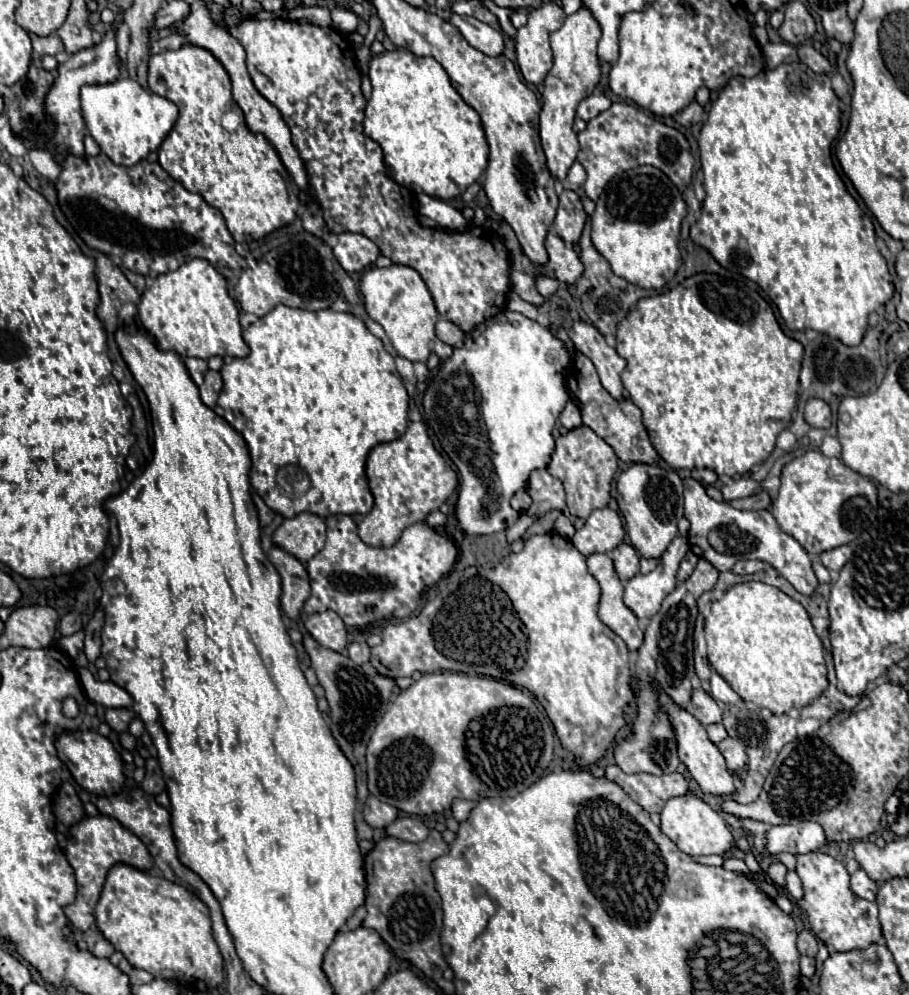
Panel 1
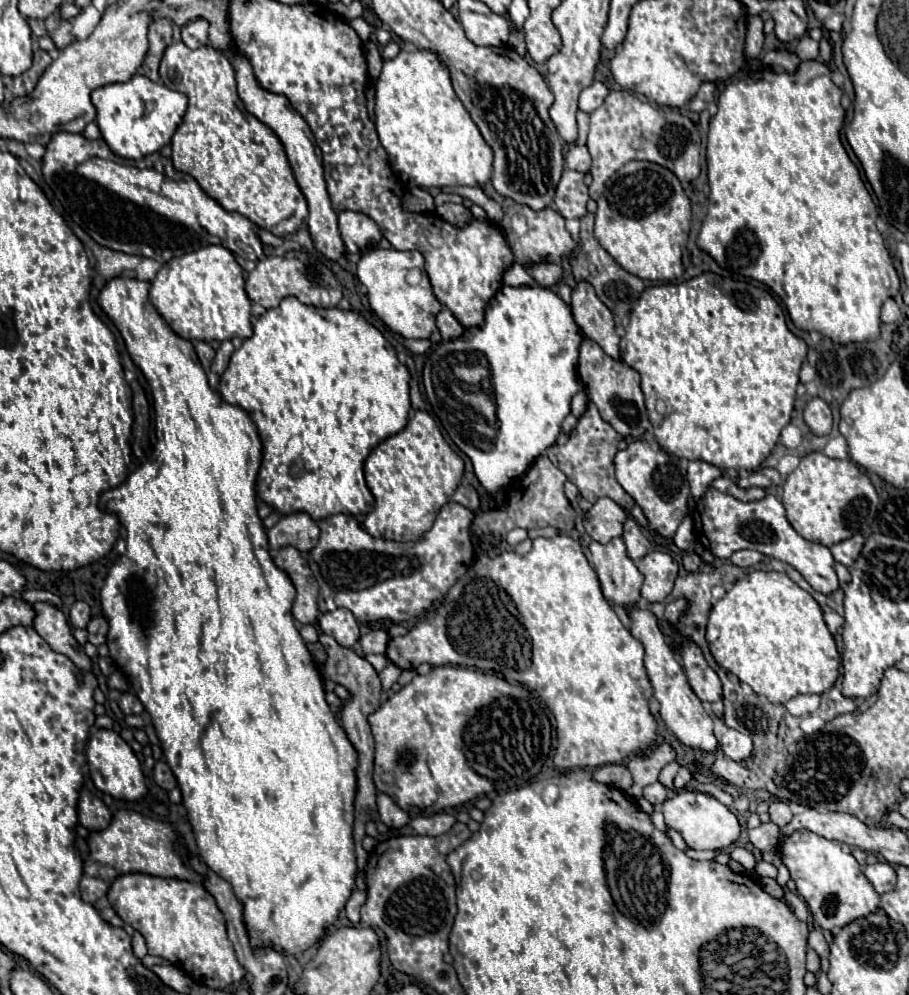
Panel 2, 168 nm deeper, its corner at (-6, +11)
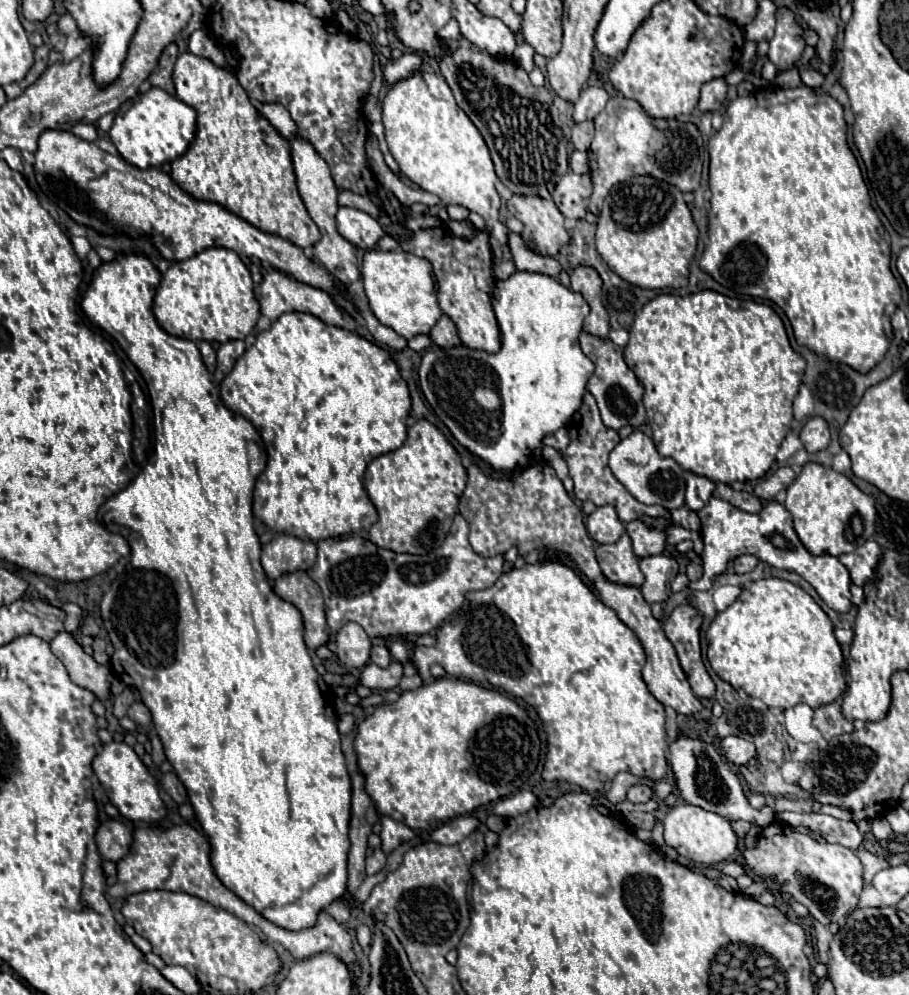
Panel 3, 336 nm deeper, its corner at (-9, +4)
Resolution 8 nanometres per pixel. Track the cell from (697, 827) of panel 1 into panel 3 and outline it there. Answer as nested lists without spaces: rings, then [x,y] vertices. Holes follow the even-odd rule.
[[[688,803],[674,805],[664,817],[664,843],[674,847],[688,861],[702,863],[702,865],[714,865],[726,861],[738,849],[738,837],[734,835],[732,823],[728,819]]]

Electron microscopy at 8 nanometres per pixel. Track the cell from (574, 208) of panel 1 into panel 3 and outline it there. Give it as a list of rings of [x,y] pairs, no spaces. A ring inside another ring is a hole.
[[[568,171],[554,187],[554,203],[558,205],[558,209],[562,211],[564,217],[568,219],[584,219],[586,211],[588,211],[588,203],[590,203],[590,195],[592,195],[592,181],[590,175],[578,175]]]

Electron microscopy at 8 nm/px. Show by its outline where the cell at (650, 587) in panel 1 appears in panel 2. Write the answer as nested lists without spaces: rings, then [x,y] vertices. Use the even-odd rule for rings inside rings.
[[[649,552],[639,558],[635,566],[645,576],[641,596],[647,602],[665,602],[677,578],[677,562],[667,552]]]

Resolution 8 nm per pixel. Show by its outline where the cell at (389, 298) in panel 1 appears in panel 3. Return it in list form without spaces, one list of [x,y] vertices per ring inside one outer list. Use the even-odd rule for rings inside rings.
[[[370,249],[362,259],[362,281],[376,319],[392,327],[398,335],[412,339],[414,335],[428,333],[440,319],[442,311],[436,301],[436,285],[432,279],[432,263],[406,251],[380,251]]]

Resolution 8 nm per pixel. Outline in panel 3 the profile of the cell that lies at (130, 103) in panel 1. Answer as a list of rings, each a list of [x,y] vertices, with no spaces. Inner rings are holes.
[[[152,87],[148,93],[142,93],[136,99],[130,99],[128,103],[124,103],[116,111],[114,125],[110,129],[110,139],[120,151],[120,155],[128,163],[140,169],[172,163],[174,159],[186,153],[194,137],[196,137],[196,111],[184,101],[176,99],[174,95],[158,87]],[[146,153],[150,157],[148,163],[146,163]]]

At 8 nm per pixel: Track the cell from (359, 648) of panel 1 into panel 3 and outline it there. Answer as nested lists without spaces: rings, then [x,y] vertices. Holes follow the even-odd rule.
[[[374,645],[372,647],[372,663],[376,663],[378,667],[388,667],[392,661],[390,651],[384,645]]]

